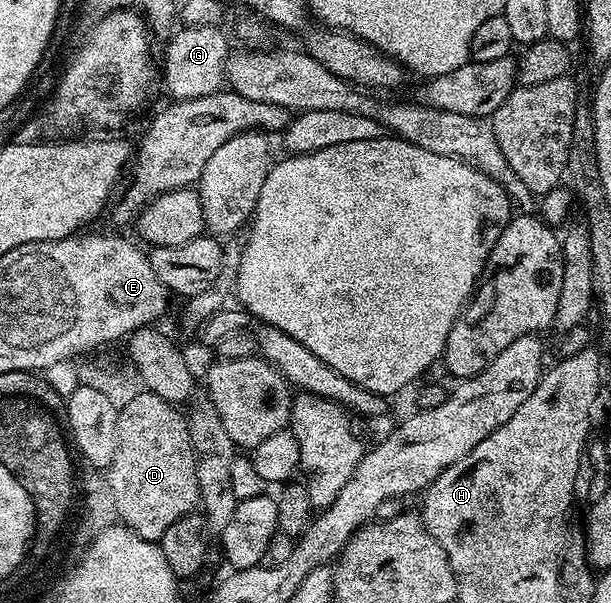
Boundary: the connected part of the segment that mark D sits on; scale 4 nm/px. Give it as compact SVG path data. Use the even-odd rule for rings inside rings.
M143 389L128 404L119 407L117 421L117 453L106 472L109 503L118 522L143 539L158 541L181 517L192 514L199 507L197 465L193 461L193 445L189 441L186 414L176 404L169 403Z

